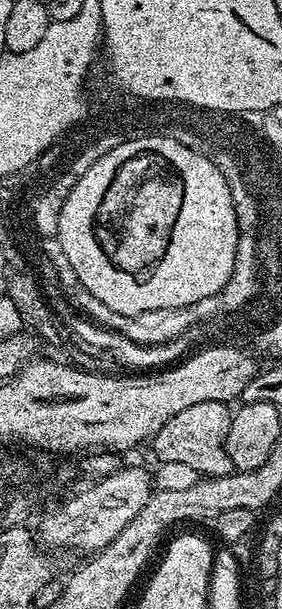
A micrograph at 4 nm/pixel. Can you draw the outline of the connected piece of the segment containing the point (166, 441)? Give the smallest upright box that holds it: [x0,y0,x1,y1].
[150,401,234,479]

